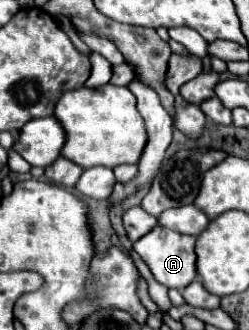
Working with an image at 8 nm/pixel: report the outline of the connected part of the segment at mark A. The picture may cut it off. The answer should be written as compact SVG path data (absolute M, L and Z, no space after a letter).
M159 225L153 227L153 231L149 231L147 235L143 235L141 239L137 239L133 243L133 249L139 253L139 257L147 263L147 267L151 269L153 277L165 285L167 289L185 289L195 277L195 237L191 235L181 235L181 233L175 233L171 229L161 229Z

